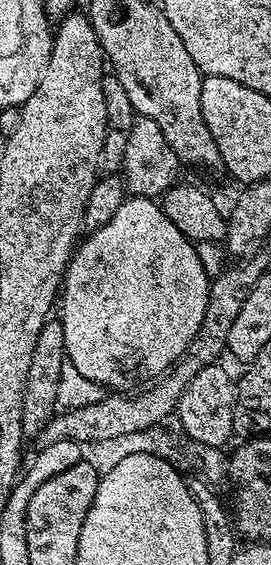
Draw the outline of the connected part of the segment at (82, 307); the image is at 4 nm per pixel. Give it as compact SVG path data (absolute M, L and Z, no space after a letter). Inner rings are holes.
M137 196L126 200L116 212L114 218L103 224L99 230L93 231L90 239L85 242L86 239L73 255L64 275L64 293L60 298L60 310L62 306L60 321L64 328L64 344L66 345L69 365L74 366L83 378L87 378L103 388L111 386L114 389L111 391L114 392L126 392L124 390L128 389L137 378L157 380L163 377L167 370L173 367L178 359L190 349L190 344L193 342L195 334L201 330L202 321L206 315L211 279L207 277L205 268L201 266L195 250L195 243L188 241L180 232L180 228L176 228L176 224L172 224L172 220L168 220L168 216L157 201Z

